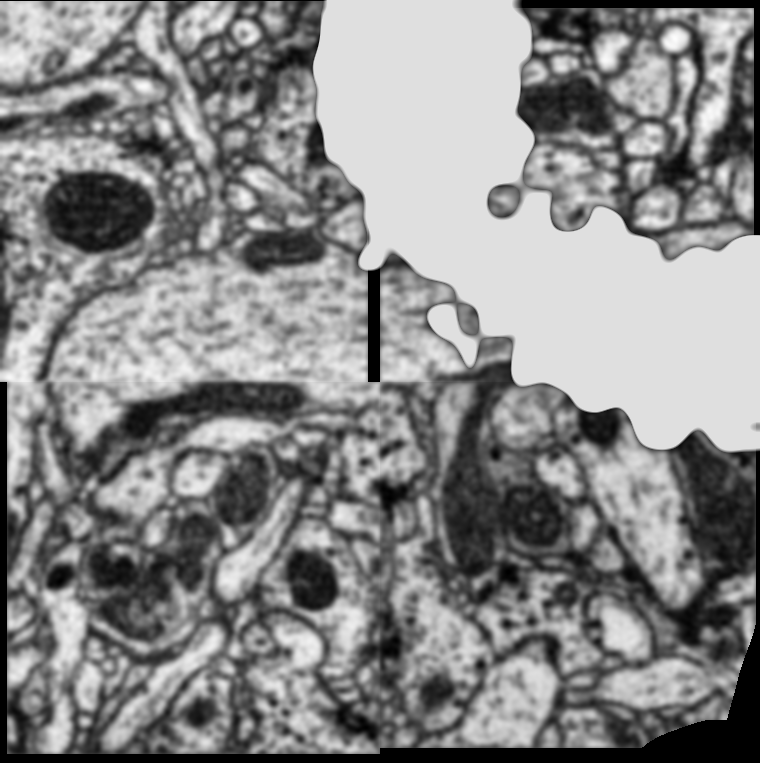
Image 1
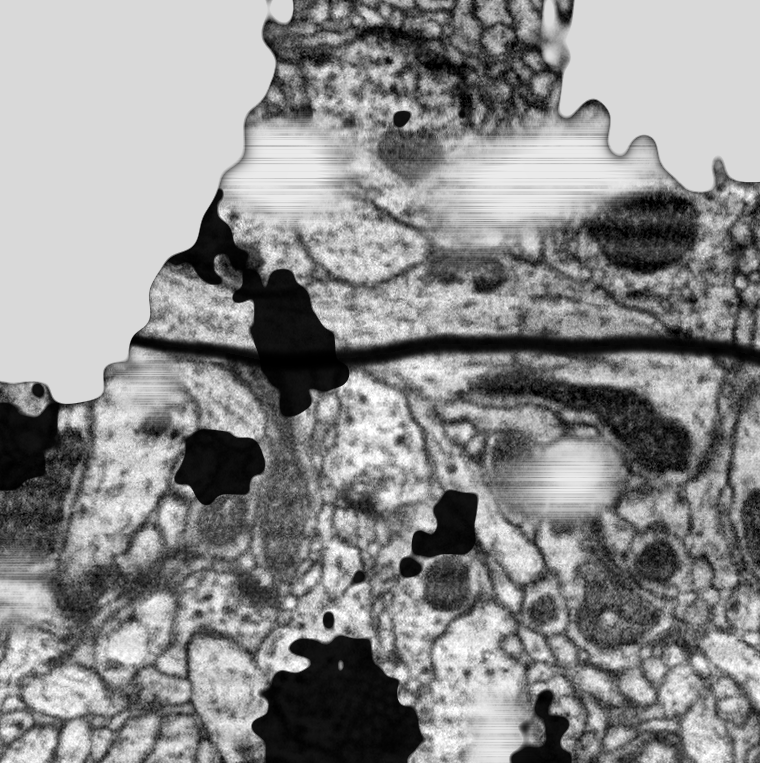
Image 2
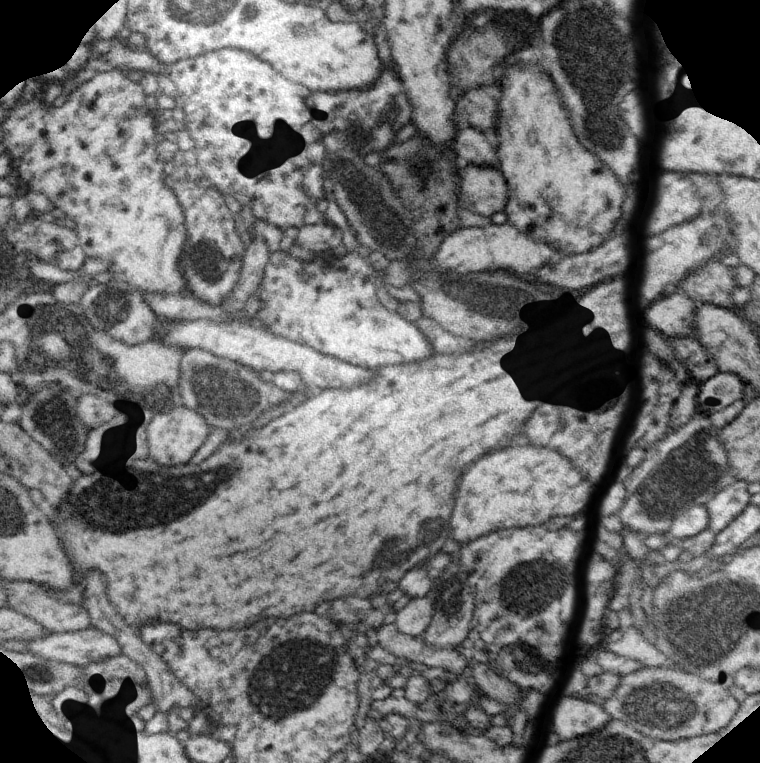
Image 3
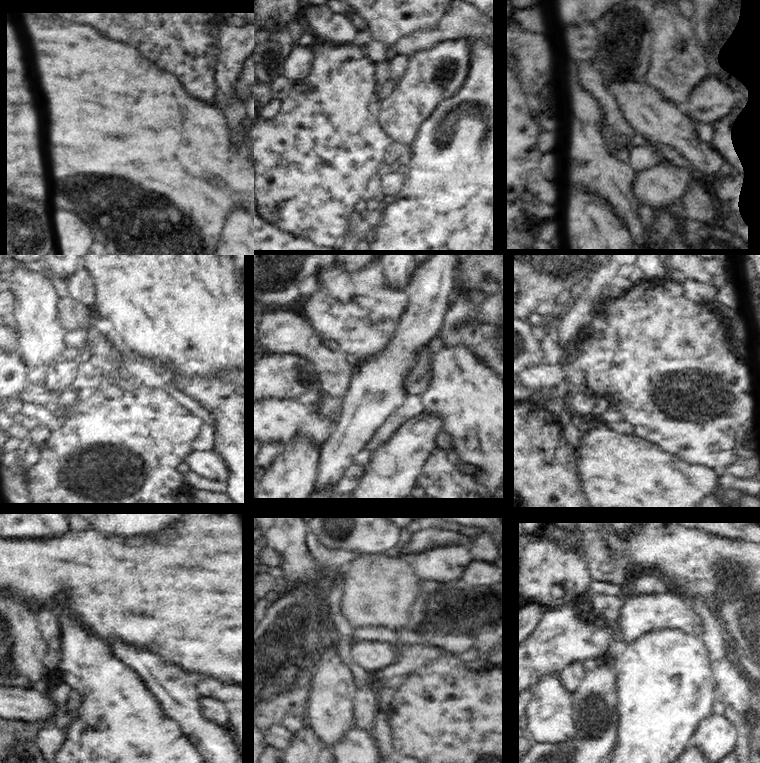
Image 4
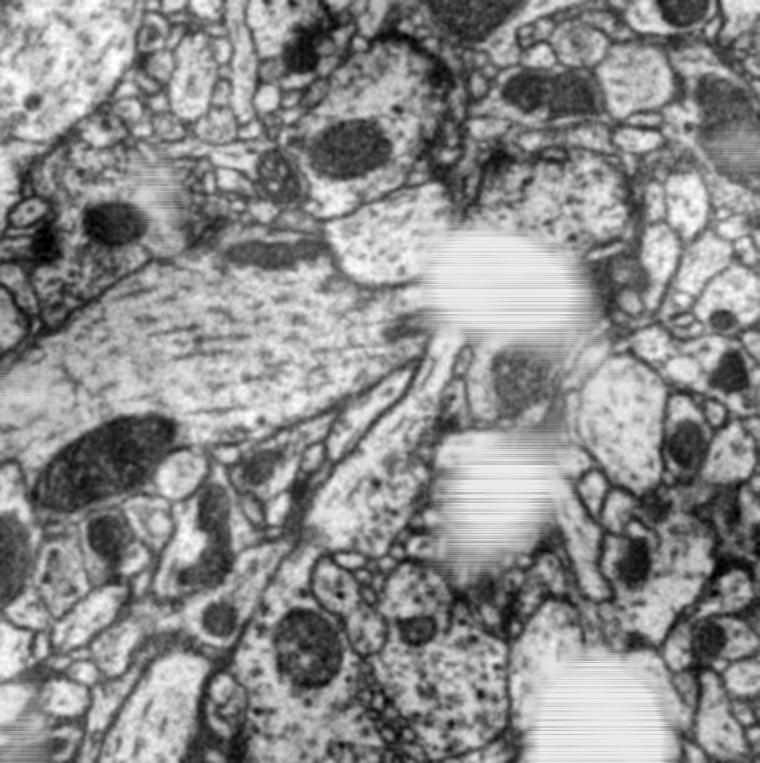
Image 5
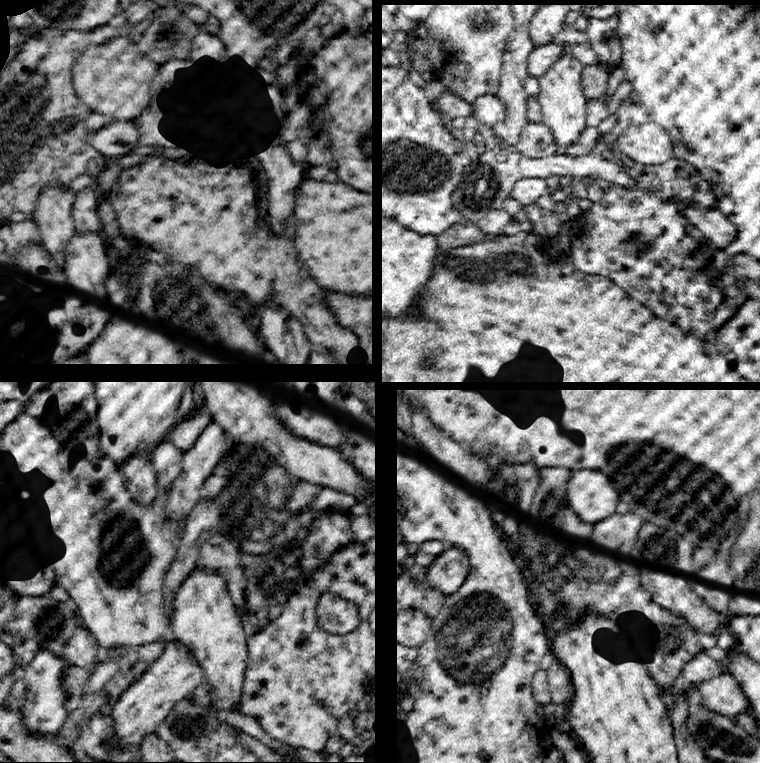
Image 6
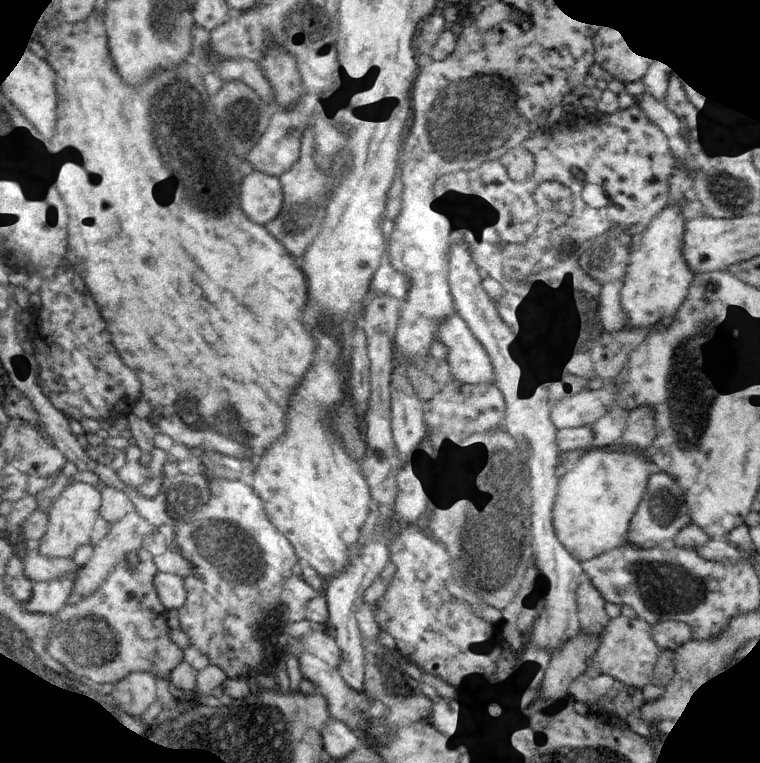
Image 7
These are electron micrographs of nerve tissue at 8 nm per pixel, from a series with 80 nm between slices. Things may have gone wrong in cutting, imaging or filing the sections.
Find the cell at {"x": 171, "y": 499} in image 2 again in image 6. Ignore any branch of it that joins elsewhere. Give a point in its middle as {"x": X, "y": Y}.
{"x": 167, "y": 461}

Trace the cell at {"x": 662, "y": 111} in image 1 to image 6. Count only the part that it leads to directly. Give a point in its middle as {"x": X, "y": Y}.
{"x": 113, "y": 77}

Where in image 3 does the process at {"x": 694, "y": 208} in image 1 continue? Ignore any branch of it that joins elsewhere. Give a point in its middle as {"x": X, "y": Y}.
{"x": 714, "y": 282}

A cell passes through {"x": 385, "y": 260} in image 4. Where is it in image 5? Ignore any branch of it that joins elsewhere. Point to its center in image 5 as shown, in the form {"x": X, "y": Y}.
{"x": 617, "y": 507}

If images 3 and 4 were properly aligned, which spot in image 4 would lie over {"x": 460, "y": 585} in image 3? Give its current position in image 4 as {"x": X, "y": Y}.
{"x": 746, "y": 438}

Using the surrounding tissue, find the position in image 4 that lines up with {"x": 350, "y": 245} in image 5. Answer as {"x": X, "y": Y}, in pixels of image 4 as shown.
{"x": 687, "y": 495}

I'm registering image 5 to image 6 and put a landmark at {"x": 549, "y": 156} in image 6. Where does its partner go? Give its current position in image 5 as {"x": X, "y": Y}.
{"x": 208, "y": 143}

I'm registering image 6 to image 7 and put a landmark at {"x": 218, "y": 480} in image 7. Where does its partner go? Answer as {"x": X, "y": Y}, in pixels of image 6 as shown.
{"x": 459, "y": 222}

